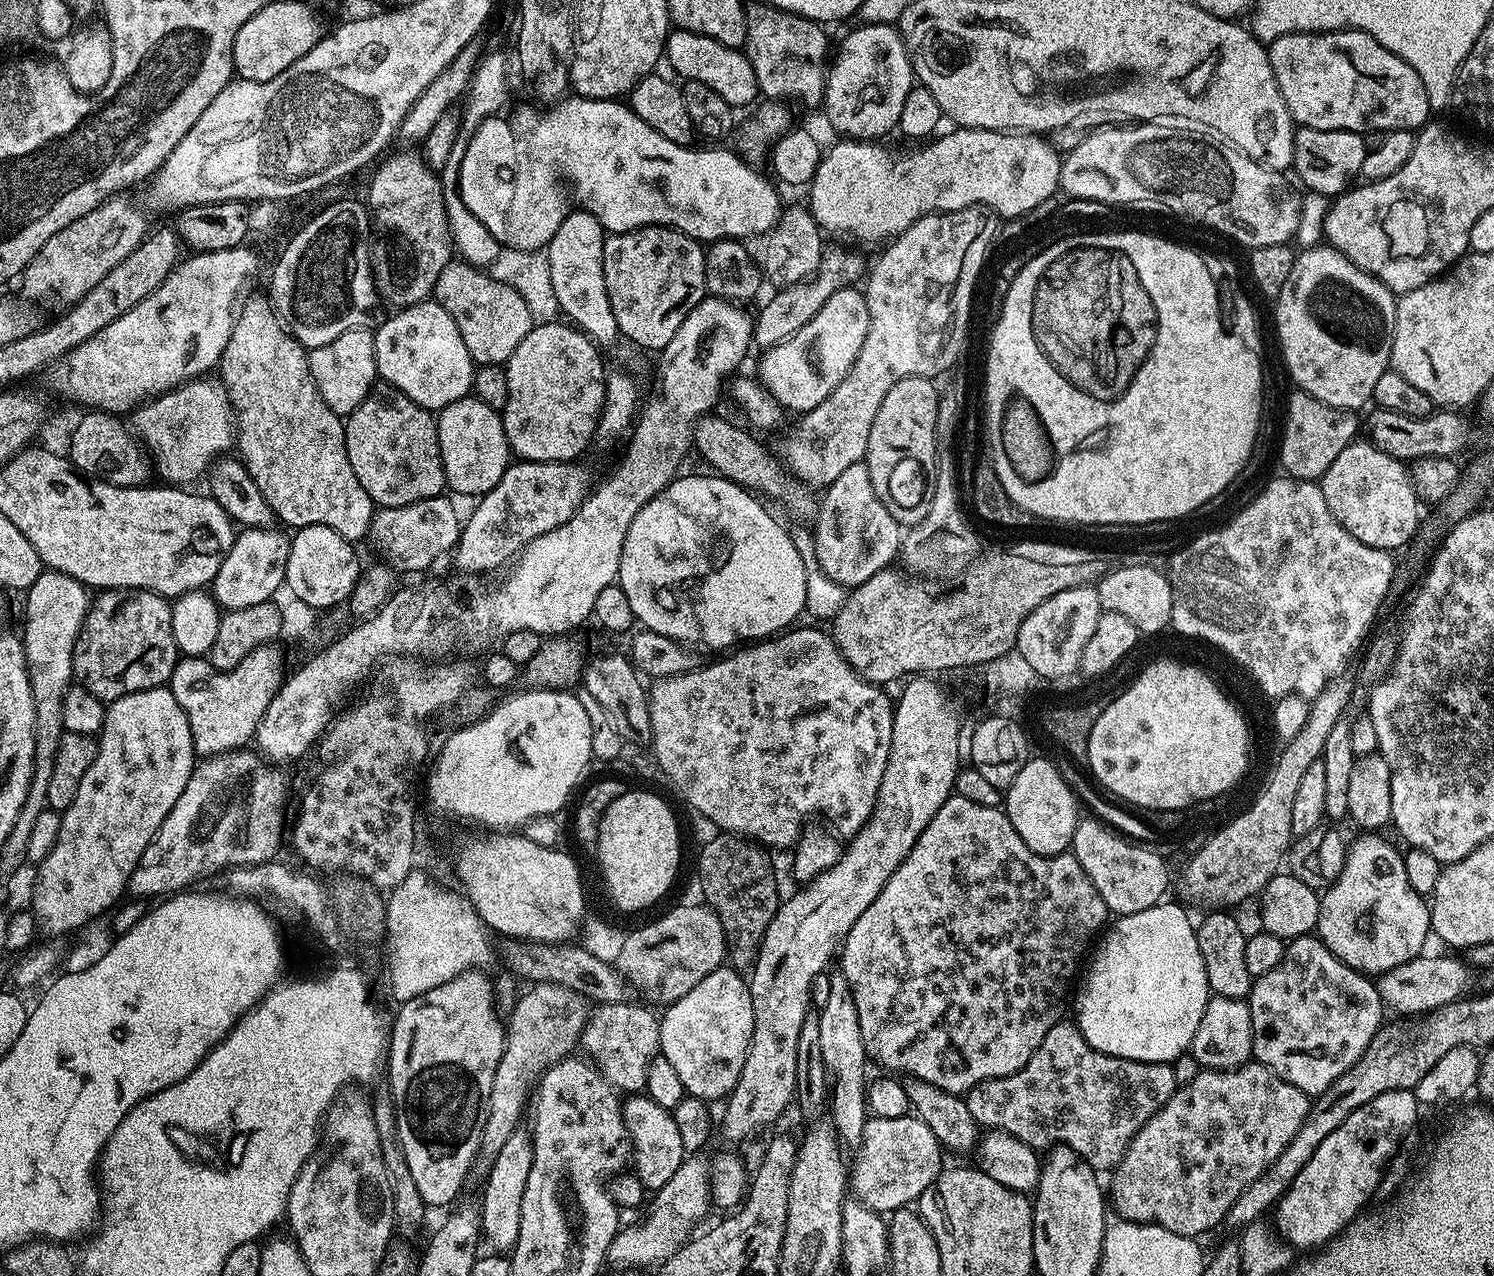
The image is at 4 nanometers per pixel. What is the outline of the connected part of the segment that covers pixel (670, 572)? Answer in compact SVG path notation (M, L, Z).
M681 475L638 510L622 542L620 588L626 590L630 610L647 631L677 642L701 640L712 648L731 649L741 642L775 637L795 625L800 612L802 616L805 611L806 566L802 566L802 554L794 546L791 531L784 529L753 493L724 476L707 475Z

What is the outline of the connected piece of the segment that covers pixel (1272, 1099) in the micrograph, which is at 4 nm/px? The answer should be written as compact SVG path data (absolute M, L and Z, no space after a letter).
M1249 1062L1240 1068L1232 1068L1228 1072L1201 1070L1194 1078L1194 1082L1177 1087L1175 1094L1166 1102L1166 1106L1162 1106L1162 1110L1158 1110L1158 1114L1154 1114L1154 1118L1150 1118L1146 1122L1146 1126L1132 1139L1132 1145L1129 1146L1122 1162L1116 1165L1111 1173L1111 1176L1113 1175L1112 1192L1110 1188L1111 1197L1113 1194L1116 1198L1116 1204L1124 1211L1121 1213L1124 1213L1125 1219L1141 1222L1155 1221L1174 1234L1200 1238L1203 1232L1210 1231L1215 1224L1223 1223L1224 1216L1230 1210L1230 1206L1234 1206L1238 1194L1242 1194L1242 1190L1246 1190L1246 1186L1250 1186L1250 1182L1257 1180L1286 1150L1286 1146L1290 1146L1290 1142L1294 1142L1294 1136L1298 1134L1298 1130L1302 1130L1302 1124L1306 1122L1309 1111L1309 1096L1302 1090L1298 1090L1298 1086L1283 1080L1277 1072L1270 1071L1264 1064Z

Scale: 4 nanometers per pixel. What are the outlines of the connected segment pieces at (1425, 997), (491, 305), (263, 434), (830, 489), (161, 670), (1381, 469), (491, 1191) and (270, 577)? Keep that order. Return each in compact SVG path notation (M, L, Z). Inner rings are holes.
M1428 955L1415 956L1410 962L1385 972L1383 976L1375 981L1376 989L1380 991L1380 999L1384 1001L1391 1011L1393 1008L1396 1012L1427 1014L1435 1010L1435 1008L1441 1008L1450 1002L1467 997L1473 991L1473 989L1471 990L1473 969L1464 960L1465 965L1456 957L1459 955Z
M452 260L445 266L438 276L433 297L454 318L473 363L480 366L507 363L518 343L534 327L528 304L514 287L465 261Z
M271 307L248 308L245 312L243 309L237 315L232 337L226 346L224 355L220 358L218 370L224 374L224 376L222 375L223 383L229 393L235 397L234 404L238 409L238 448L240 444L240 452L244 455L242 457L244 469L250 474L250 478L254 478L254 486L258 486L258 490L262 490L262 496L266 498L266 502L272 507L275 519L279 523L281 520L282 523L289 524L289 529L292 530L305 528L306 526L330 526L330 530L342 534L342 538L353 542L359 542L364 535L369 535L374 519L374 505L371 498L366 494L366 490L362 490L362 482L358 482L358 478L354 478L354 469L350 466L350 458L346 458L344 420L336 416L334 410L330 410L330 406L326 406L322 394L318 394L318 386L310 374L308 352L304 345L299 344L297 340L288 335L284 326L276 319Z
M861 462L854 466L846 466L834 482L823 489L824 498L819 501L816 516L816 557L826 574L836 582L845 586L857 586L866 582L874 574L884 570L897 559L902 543L902 526L890 514L890 510L880 501L874 482L871 481L867 463Z
M106 590L101 593L102 598L91 607L88 619L85 621L84 629L80 632L80 638L76 643L76 650L72 655L72 671L75 679L78 681L79 687L90 690L90 694L94 694L94 698L111 702L122 698L126 694L134 694L142 690L150 690L151 688L163 688L171 681L172 671L176 669L176 661L178 653L176 651L176 643L174 642L174 634L172 633L172 604L165 597L158 595L156 592L142 592L139 590Z
M1353 440L1334 458L1330 470L1318 481L1322 498L1340 524L1363 544L1389 550L1411 545L1422 524L1413 473L1404 469L1405 461L1365 440Z
M522 1134L510 1137L502 1150L494 1153L496 1160L488 1172L488 1181L484 1184L484 1205L479 1205L480 1230L483 1239L488 1240L489 1249L504 1254L516 1245L518 1226L522 1214L522 1194L526 1190L526 1178L532 1165L532 1145Z
M244 528L237 531L230 554L218 566L218 574L210 585L211 595L221 609L258 606L258 602L272 599L274 590L285 587L286 562L290 554L290 540L272 528Z

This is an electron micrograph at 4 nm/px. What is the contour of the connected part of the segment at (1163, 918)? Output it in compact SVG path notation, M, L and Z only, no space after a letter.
M1161 902L1152 908L1138 910L1138 914L1119 917L1115 921L1117 924L1099 937L1100 952L1093 954L1092 968L1085 970L1084 977L1083 972L1079 977L1080 988L1084 991L1083 1031L1090 1034L1093 1041L1100 1040L1096 1042L1101 1049L1115 1050L1118 1058L1128 1056L1128 1049L1124 1048L1148 1048L1149 1057L1163 1057L1168 1062L1177 1060L1191 1049L1191 1032L1198 1030L1199 1016L1210 999L1206 966L1202 962L1202 950L1198 950L1194 920L1178 905L1168 903Z

